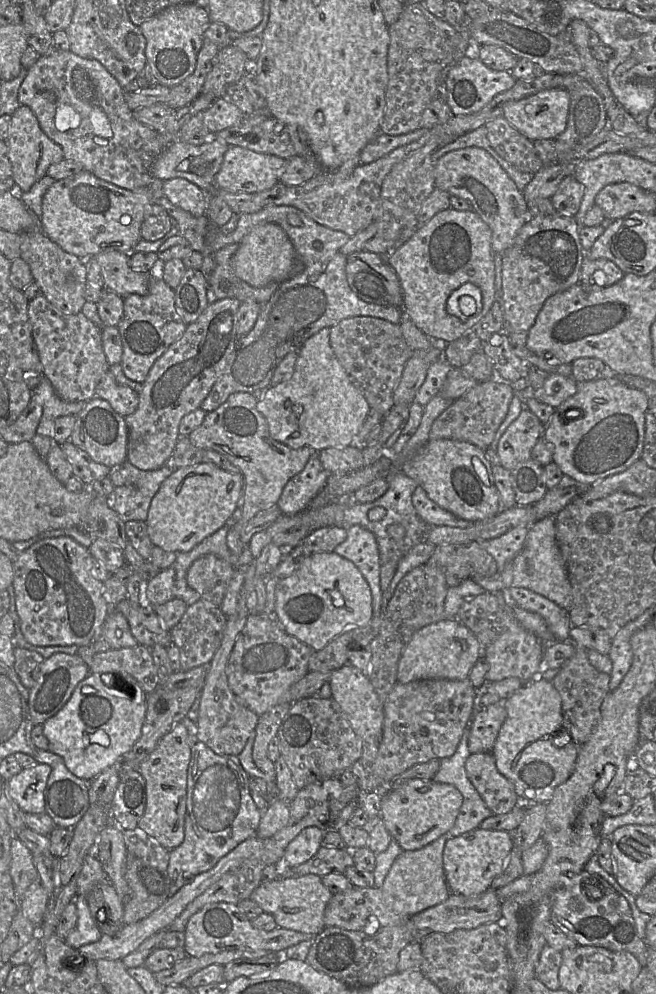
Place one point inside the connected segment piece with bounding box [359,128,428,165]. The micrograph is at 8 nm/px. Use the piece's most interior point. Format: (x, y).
(382, 144)

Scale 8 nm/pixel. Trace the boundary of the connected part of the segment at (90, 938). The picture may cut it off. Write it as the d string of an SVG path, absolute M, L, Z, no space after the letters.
M77 894L74 902L77 907L78 921L64 941L68 946L79 949L83 945L99 941L103 934L91 915L86 898Z

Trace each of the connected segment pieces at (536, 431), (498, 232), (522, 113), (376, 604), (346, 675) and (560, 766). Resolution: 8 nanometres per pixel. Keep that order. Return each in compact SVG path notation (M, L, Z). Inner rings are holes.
M523 408L497 444L496 453L501 466L511 471L518 464L531 460L531 450L543 431L544 424L527 408Z
M479 147L451 151L434 164L434 177L436 188L468 200L472 210L490 227L494 254L508 250L528 220L528 206L523 192L490 153Z
M562 88L507 103L503 117L529 140L556 139L567 126L570 96Z
M353 525L346 530L346 540L334 549L334 553L353 562L359 569L371 590L372 615L377 616L381 608L382 591L379 551L375 536L359 525Z
M345 664L331 672L332 698L339 704L352 729L363 741L379 741L384 724L384 703L375 692L369 678L358 668Z
M540 676L525 683L510 698L502 700L507 717L491 750L498 771L509 779L519 798L548 803L555 788L572 774L581 745L570 742L556 747L554 738L563 728L561 696L551 681Z

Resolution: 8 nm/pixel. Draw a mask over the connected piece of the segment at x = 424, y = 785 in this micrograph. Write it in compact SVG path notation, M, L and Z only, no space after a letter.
M409 779L383 789L380 818L403 851L418 850L449 832L455 824L462 802L461 792L451 784Z

